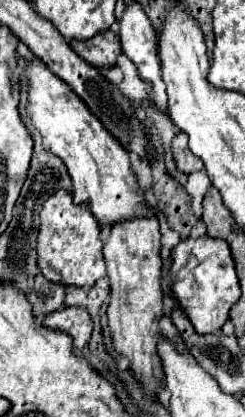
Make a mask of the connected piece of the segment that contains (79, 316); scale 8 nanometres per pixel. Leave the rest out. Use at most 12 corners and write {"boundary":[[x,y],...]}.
{"boundary":[[64,306],[44,318],[46,328],[74,338],[80,352],[92,334],[84,306]]}

